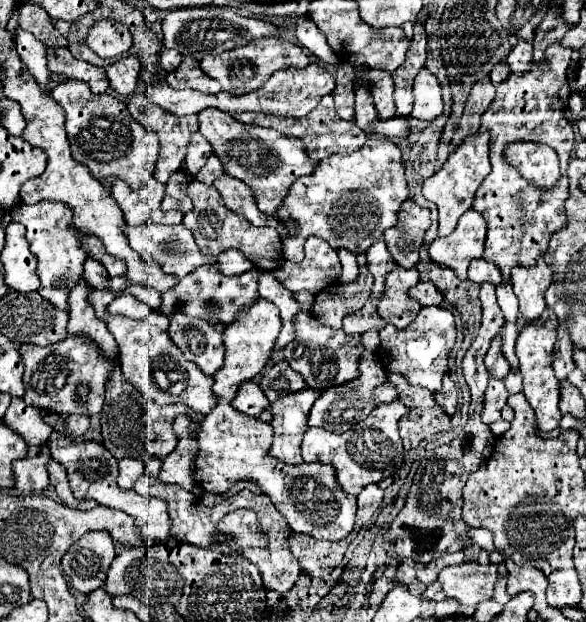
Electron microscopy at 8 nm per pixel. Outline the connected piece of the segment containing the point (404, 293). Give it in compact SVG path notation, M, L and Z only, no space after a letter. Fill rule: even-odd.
M397 267L387 275L385 281L385 293L377 305L379 315L393 323L395 327L407 327L415 315L419 313L421 305L409 295L409 289L419 281L419 271Z

